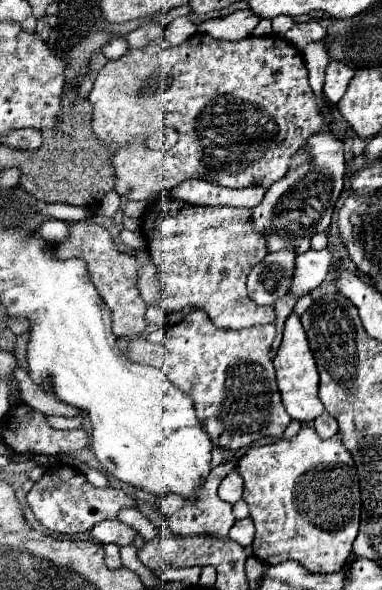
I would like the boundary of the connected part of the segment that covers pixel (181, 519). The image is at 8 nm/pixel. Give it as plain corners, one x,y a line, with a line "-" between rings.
223,461
221,465
213,467
209,471
209,475
201,481
201,485
197,487
197,495
195,497
185,499
185,497
179,497
179,495
173,493
173,495
167,495
167,497
159,499
159,507
161,507
161,513
169,521
169,529
173,533
177,533
177,535
199,535
199,533
207,533
207,535
215,535
215,537
227,537
229,529
235,523
235,517
231,513
231,505
225,503
223,499
219,499
217,487
235,469
237,469
237,463
235,461

